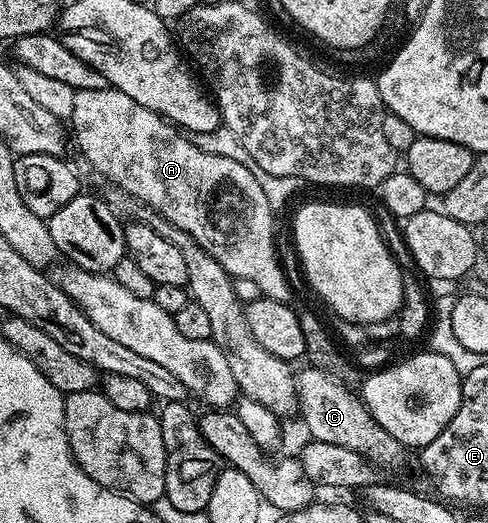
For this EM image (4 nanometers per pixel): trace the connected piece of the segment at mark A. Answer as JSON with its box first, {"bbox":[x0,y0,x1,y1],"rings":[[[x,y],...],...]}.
{"bbox":[69,87,291,301],"rings":[[[105,87],[101,90],[85,90],[84,92],[76,92],[75,101],[73,102],[73,114],[69,121],[70,127],[75,127],[75,132],[79,135],[79,144],[83,148],[92,148],[99,157],[95,160],[95,168],[99,172],[111,172],[110,183],[115,186],[121,186],[128,196],[136,198],[147,198],[143,196],[163,196],[163,208],[161,207],[161,215],[168,222],[178,228],[187,229],[190,236],[194,236],[196,241],[202,243],[205,249],[213,258],[217,258],[217,262],[221,262],[221,266],[227,270],[232,278],[236,281],[248,280],[251,284],[259,287],[258,291],[264,296],[272,296],[274,300],[290,301],[291,288],[287,285],[287,276],[283,273],[283,268],[279,265],[279,256],[275,253],[275,220],[276,213],[271,211],[269,206],[269,198],[265,198],[265,193],[261,191],[261,185],[257,183],[257,178],[253,178],[253,174],[249,174],[249,170],[245,170],[245,166],[241,166],[241,162],[233,162],[233,158],[221,158],[217,154],[209,154],[205,150],[201,150],[195,145],[194,139],[188,138],[181,134],[180,129],[174,124],[163,119],[153,110],[145,110],[145,106],[137,106],[137,102],[133,102],[133,98],[129,98],[129,94],[121,94],[113,87]]]}

